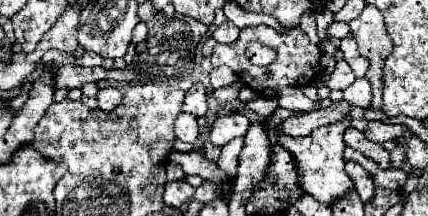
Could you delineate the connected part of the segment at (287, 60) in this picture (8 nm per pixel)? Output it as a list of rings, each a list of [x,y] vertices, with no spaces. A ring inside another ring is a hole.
[[[256,25],[256,27],[244,27],[240,31],[240,37],[236,43],[230,45],[216,45],[212,51],[212,67],[230,67],[236,76],[245,85],[262,94],[268,89],[268,97],[276,97],[284,87],[304,87],[314,83],[316,79],[320,79],[324,75],[324,67],[320,65],[320,57],[322,51],[318,45],[308,41],[308,35],[300,29],[300,27],[292,27],[286,31],[276,31],[268,25]],[[250,41],[258,41],[264,43],[266,47],[276,51],[276,61],[272,61],[268,67],[259,67],[252,65],[250,59],[246,57],[246,45]]]

